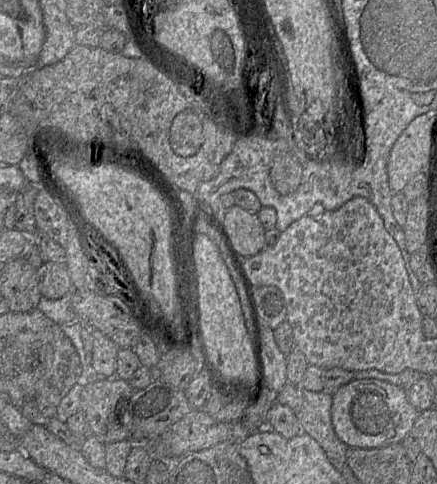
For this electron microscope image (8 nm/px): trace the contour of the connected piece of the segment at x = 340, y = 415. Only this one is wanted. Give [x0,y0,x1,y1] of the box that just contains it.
[332,379,417,449]

